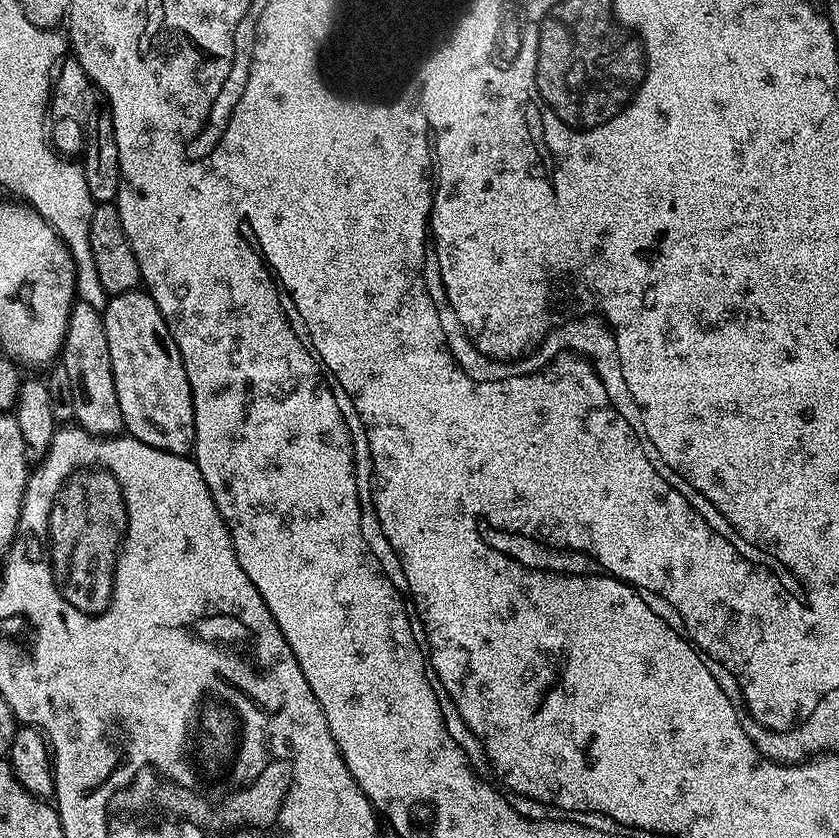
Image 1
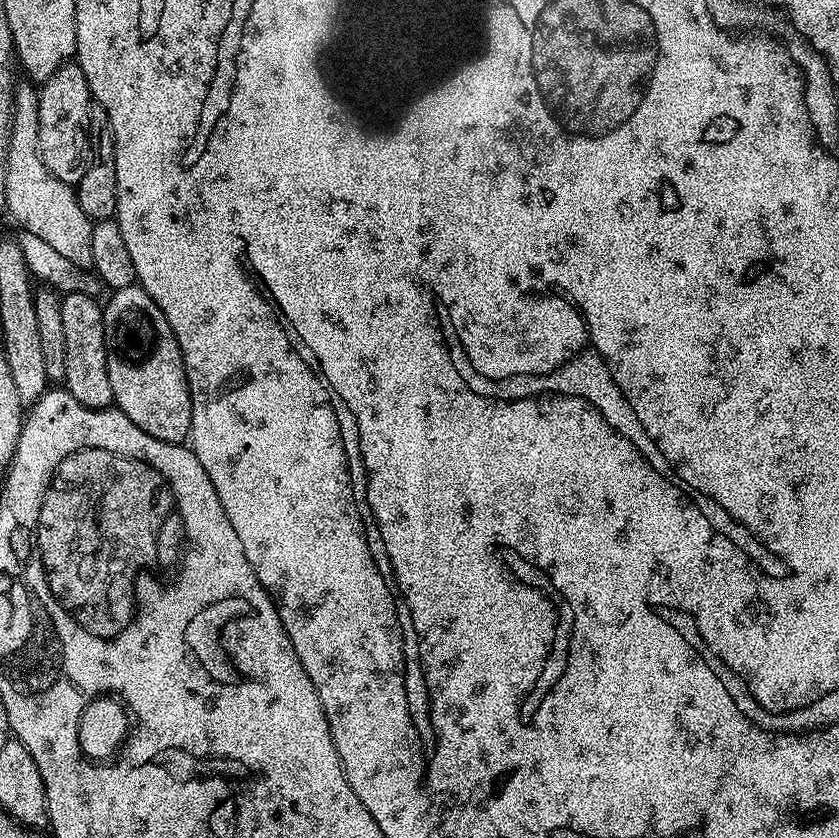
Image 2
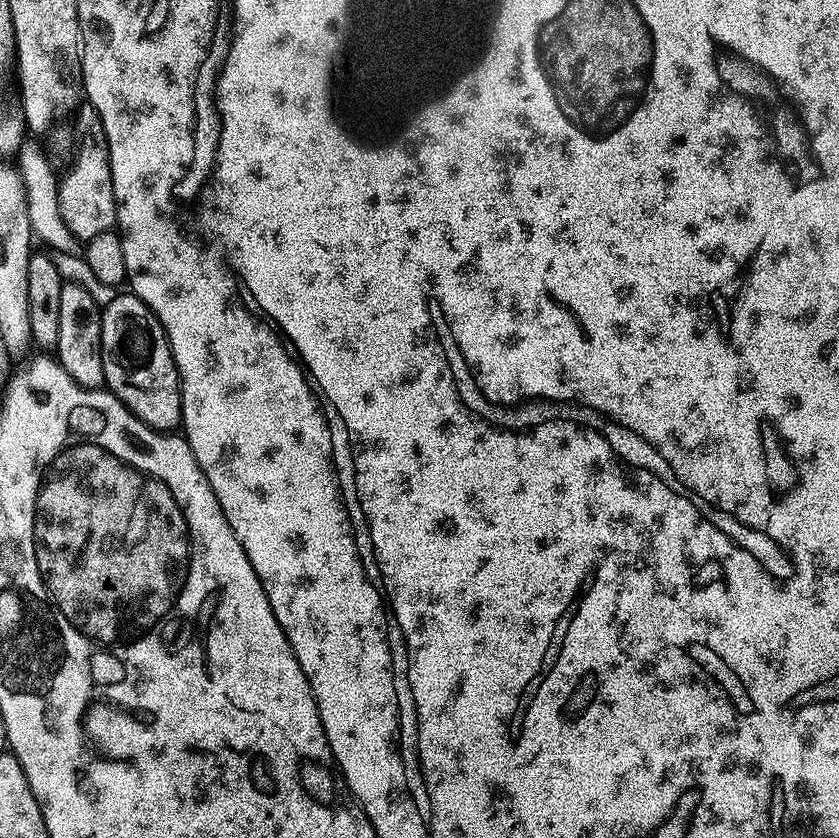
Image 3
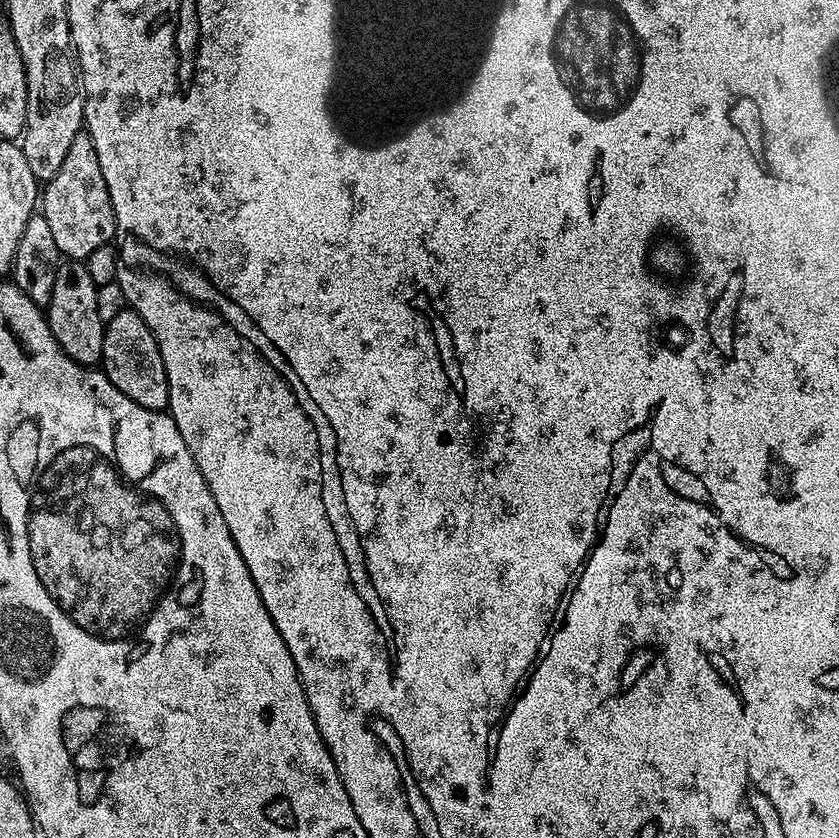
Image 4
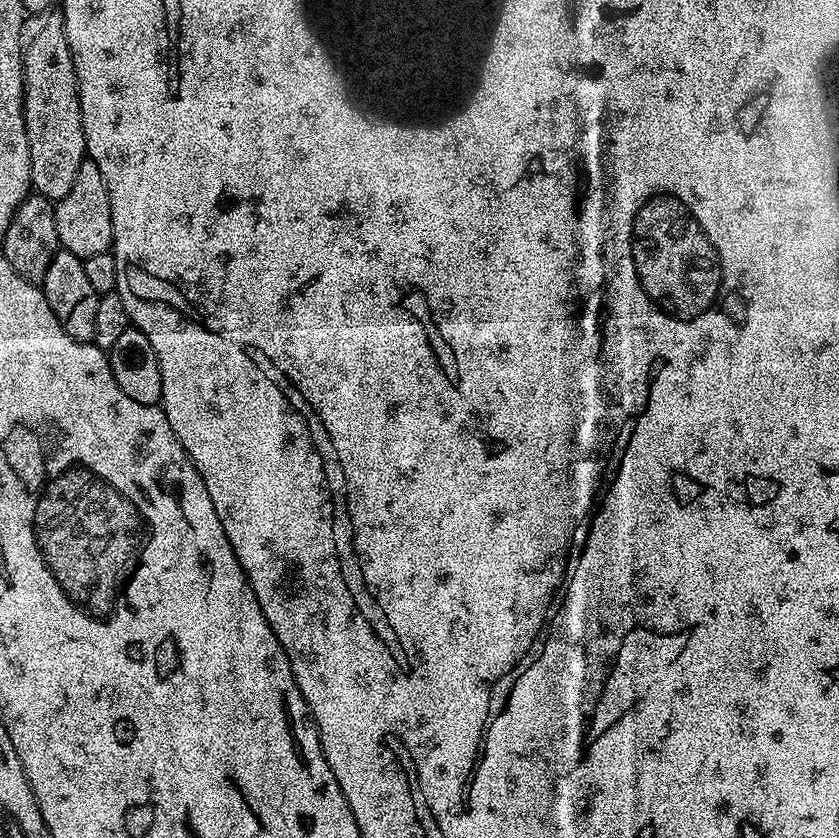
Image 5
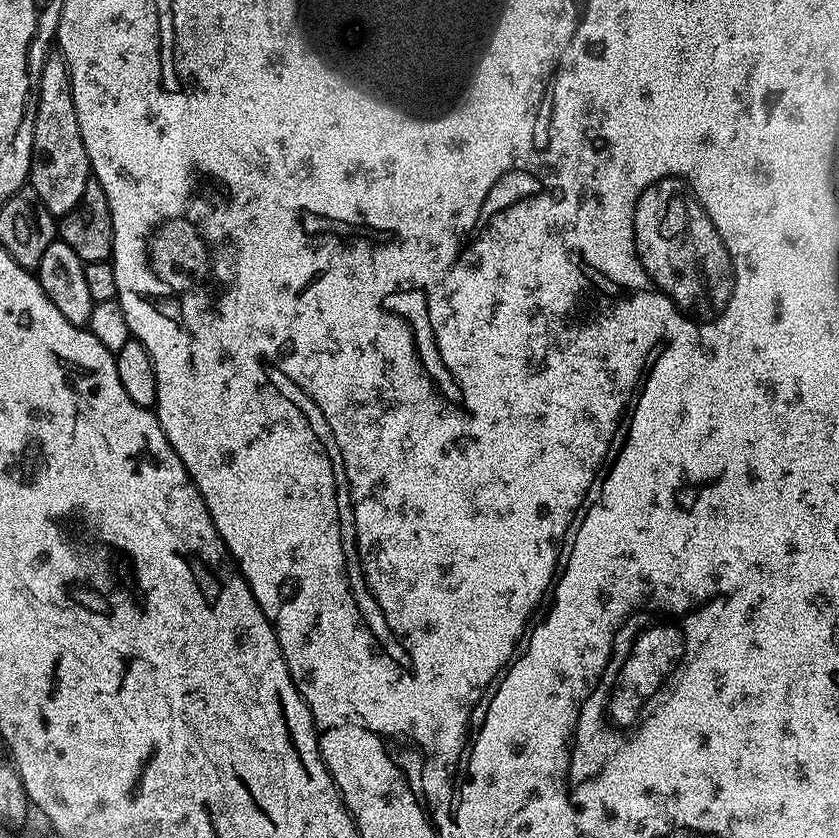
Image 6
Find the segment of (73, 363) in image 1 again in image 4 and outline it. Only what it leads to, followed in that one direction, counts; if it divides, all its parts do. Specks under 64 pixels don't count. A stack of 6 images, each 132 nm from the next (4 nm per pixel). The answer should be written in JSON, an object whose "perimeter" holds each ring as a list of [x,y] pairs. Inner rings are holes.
{"perimeter":[[[79,260],[61,263],[58,274],[54,274],[54,294],[50,294],[46,309],[48,325],[58,346],[74,362],[89,366],[99,365],[104,358],[102,342],[106,321],[98,318],[97,287],[94,278],[90,278],[87,263]]]}

